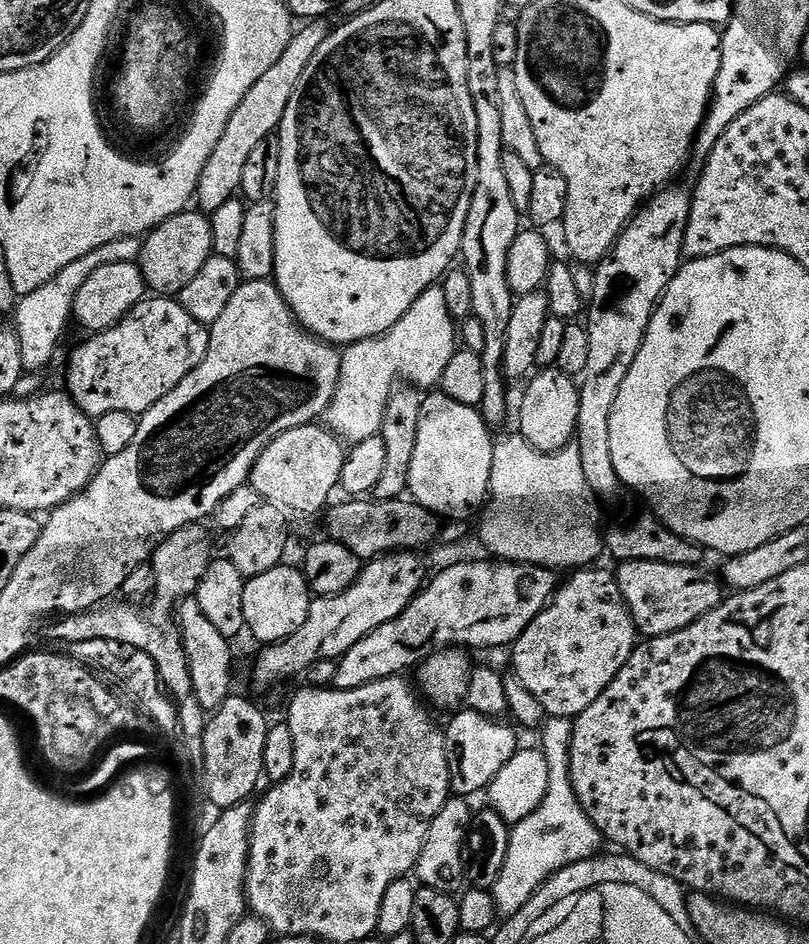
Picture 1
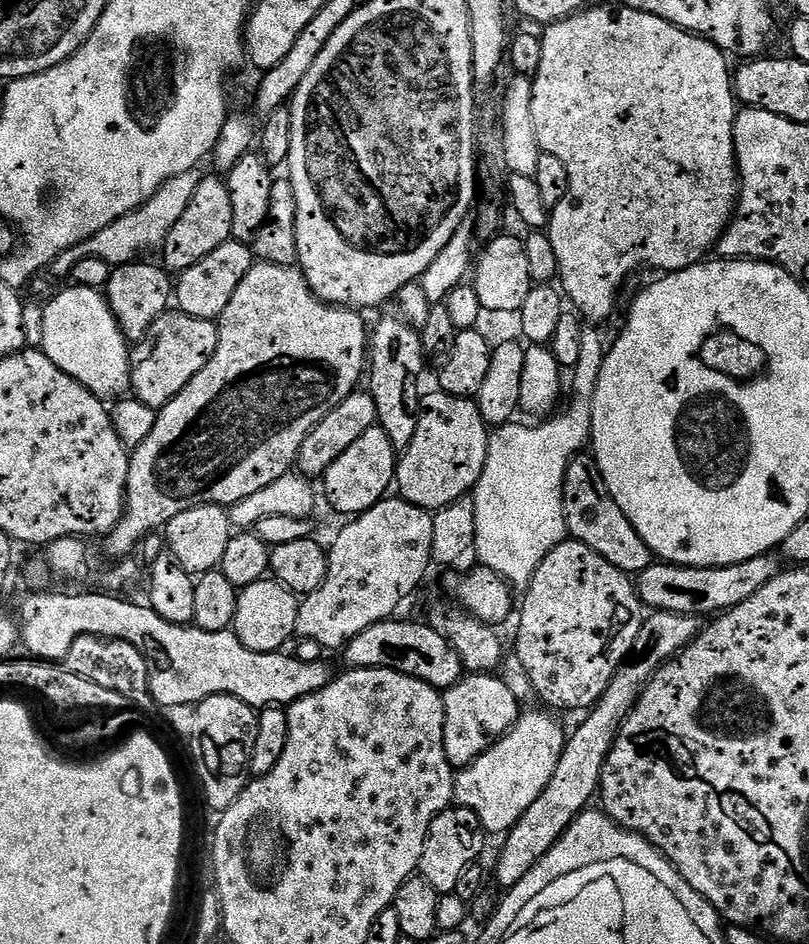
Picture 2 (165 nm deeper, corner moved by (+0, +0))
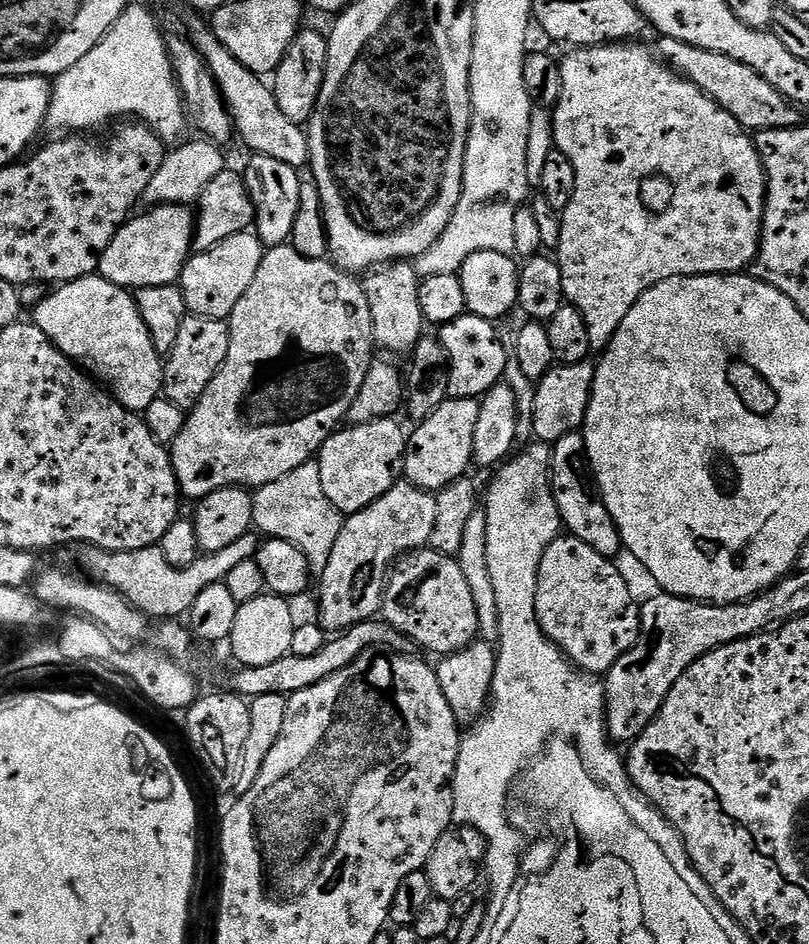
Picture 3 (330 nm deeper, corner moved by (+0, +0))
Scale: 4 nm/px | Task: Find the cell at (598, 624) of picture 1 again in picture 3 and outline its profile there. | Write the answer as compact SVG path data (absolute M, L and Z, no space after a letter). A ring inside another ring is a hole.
M561 534L546 546L538 566L534 598L536 620L545 636L584 674L607 674L618 657L626 654L640 636L640 604L632 597L627 578L612 564L615 563L609 557L598 554L598 550L586 546L586 542L570 534Z

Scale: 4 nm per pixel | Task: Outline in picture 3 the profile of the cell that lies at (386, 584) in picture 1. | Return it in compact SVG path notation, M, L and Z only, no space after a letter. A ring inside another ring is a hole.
M398 482L390 490L386 490L386 494L382 494L382 498L378 498L374 502L370 502L370 506L366 506L362 510L351 513L345 519L342 530L338 534L338 542L334 542L334 550L330 550L328 561L326 562L326 570L318 573L318 584L320 580L320 617L318 623L321 628L329 633L336 634L341 630L347 630L354 624L360 624L363 620L371 620L380 612L380 603L384 600L384 581L388 579L388 573L397 559L410 552L416 547L423 547L429 543L434 529L434 522L437 519L436 497L433 493L425 492L423 488L417 488L416 485L407 482Z

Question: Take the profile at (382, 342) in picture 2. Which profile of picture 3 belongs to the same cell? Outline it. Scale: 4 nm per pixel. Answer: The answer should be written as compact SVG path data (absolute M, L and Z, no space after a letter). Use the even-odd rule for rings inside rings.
M394 259L388 264L377 264L363 277L366 302L370 302L372 315L372 339L377 349L389 348L392 352L408 354L425 335L426 321L418 302L421 279L415 263Z

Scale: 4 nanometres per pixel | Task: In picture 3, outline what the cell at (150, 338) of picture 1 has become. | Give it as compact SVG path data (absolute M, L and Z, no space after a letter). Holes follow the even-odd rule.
M187 315L182 326L178 326L178 342L166 353L164 360L163 395L181 406L191 406L196 399L210 386L214 374L226 362L226 354L230 350L230 330L227 320L218 318L202 318Z

